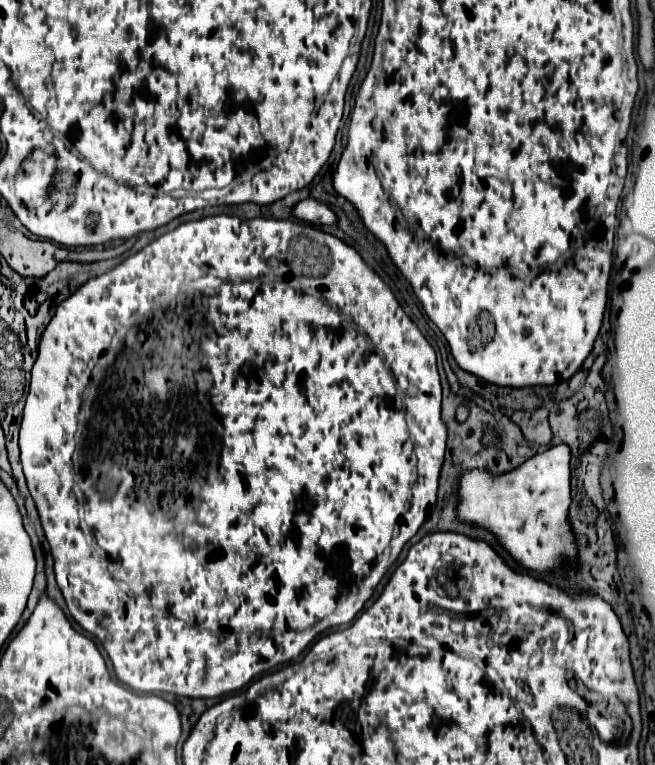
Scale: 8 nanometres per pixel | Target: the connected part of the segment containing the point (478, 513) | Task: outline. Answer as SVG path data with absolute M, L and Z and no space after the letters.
M558 444L532 456L520 468L492 476L486 470L468 470L460 478L458 518L484 526L498 536L502 546L530 570L554 570L562 556L576 562L576 546L568 528L570 508L570 448Z

